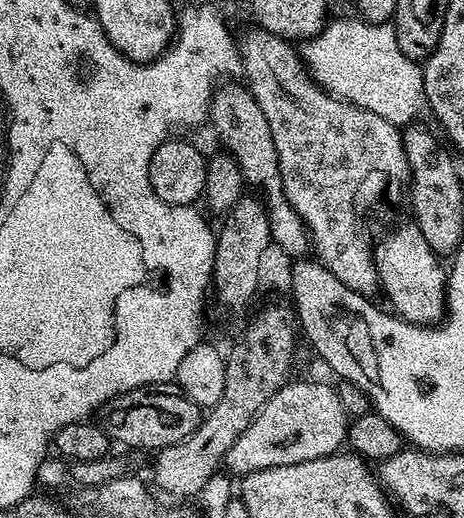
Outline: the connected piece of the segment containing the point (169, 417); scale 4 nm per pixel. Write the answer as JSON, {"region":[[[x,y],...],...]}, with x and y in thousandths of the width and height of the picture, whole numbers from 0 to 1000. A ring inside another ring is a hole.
{"region":[[[310,747],[235,770],[209,792],[209,817],[241,853],[282,867],[341,871],[384,851],[399,851],[429,820],[433,790],[397,759],[369,747]]]}

